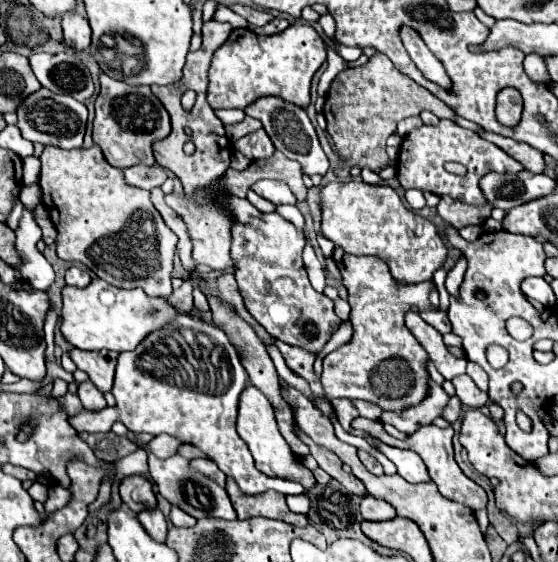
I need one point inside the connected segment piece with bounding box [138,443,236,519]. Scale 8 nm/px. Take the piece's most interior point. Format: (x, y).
(200, 497)

